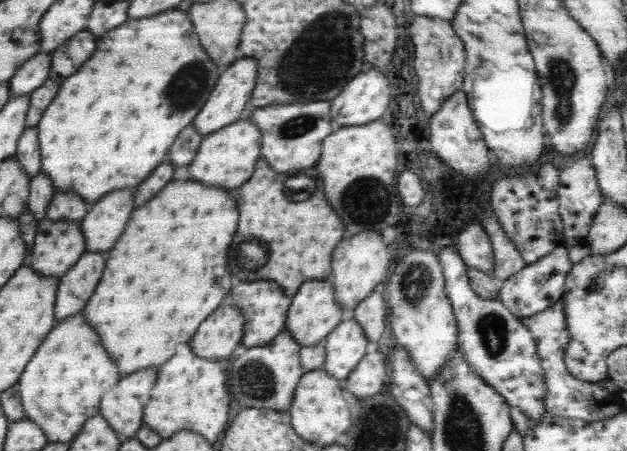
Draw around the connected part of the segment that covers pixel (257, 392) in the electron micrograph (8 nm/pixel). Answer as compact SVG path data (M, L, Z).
M283 329L276 338L262 346L240 349L227 364L226 384L238 408L268 408L287 412L292 404L295 388L305 374L300 362L300 344Z

